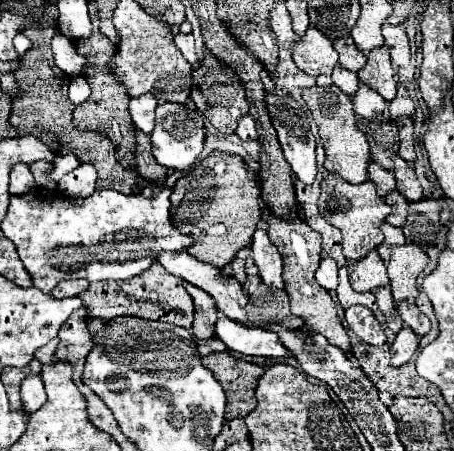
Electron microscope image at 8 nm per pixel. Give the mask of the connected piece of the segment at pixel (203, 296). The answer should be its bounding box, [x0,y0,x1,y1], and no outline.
[184,283,218,341]

